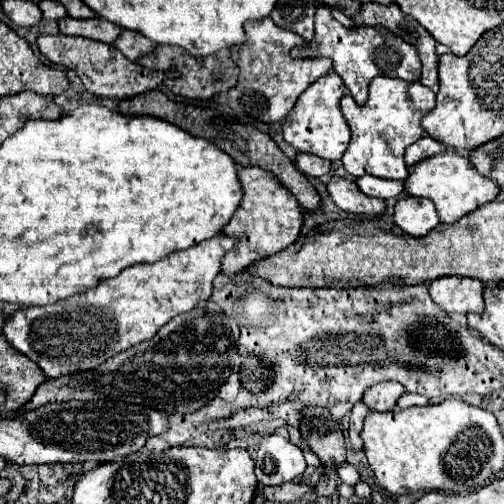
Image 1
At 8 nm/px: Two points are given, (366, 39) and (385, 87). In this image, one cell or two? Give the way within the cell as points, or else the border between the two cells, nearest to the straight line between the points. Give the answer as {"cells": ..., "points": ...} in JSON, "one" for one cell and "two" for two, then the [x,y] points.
{"cells":"two","points":[[348,93],[352,95],[358,105],[363,105],[368,100],[370,81],[374,77],[386,76],[401,79],[402,81],[419,82]]}

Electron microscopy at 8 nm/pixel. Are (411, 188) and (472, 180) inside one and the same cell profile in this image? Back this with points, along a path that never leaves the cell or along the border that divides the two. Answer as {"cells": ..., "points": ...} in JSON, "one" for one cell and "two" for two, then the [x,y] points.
{"cells":"one","points":[[433,180]]}

